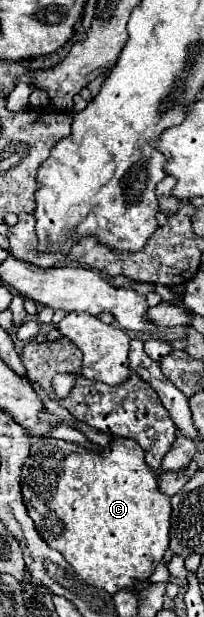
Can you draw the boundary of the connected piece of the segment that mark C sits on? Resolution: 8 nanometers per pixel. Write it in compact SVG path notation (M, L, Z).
M34 438L30 442L30 456L24 462L24 470L20 474L20 488L22 488L22 498L24 506L28 510L28 516L34 520L34 526L44 542L58 550L66 562L74 568L74 572L84 578L90 586L100 588L108 594L116 594L118 590L134 590L138 582L148 582L154 568L162 560L166 548L168 548L168 528L170 528L170 496L162 494L158 490L158 474L144 462L144 450L140 448L138 442L128 440L128 438L112 438L112 444L104 448L104 452L90 452L78 444L66 442L66 440L56 440L56 438Z

